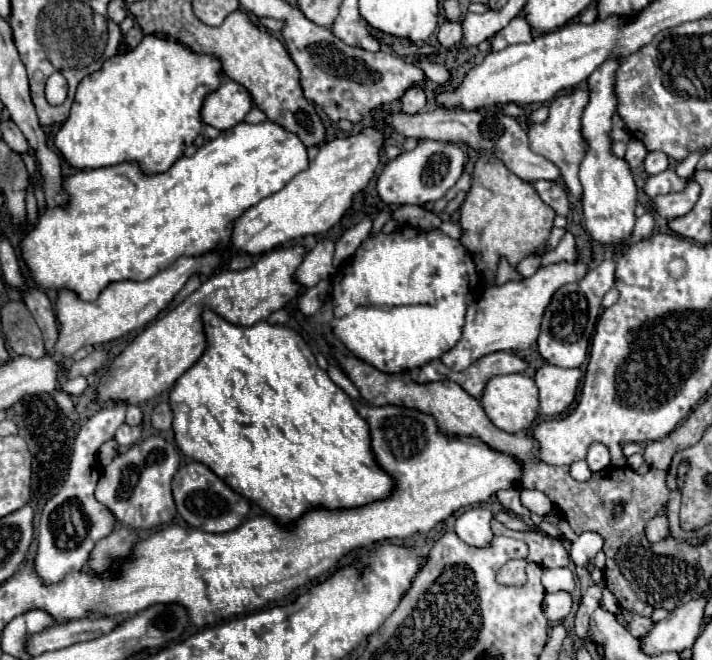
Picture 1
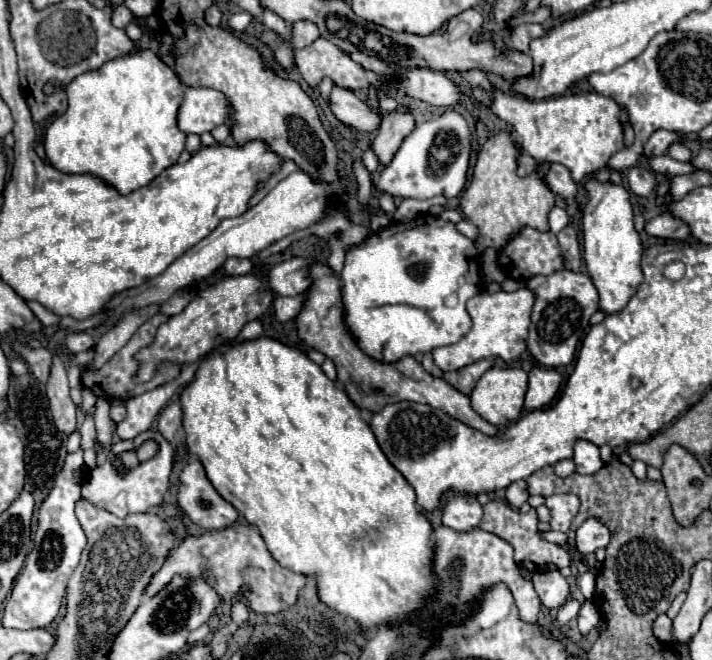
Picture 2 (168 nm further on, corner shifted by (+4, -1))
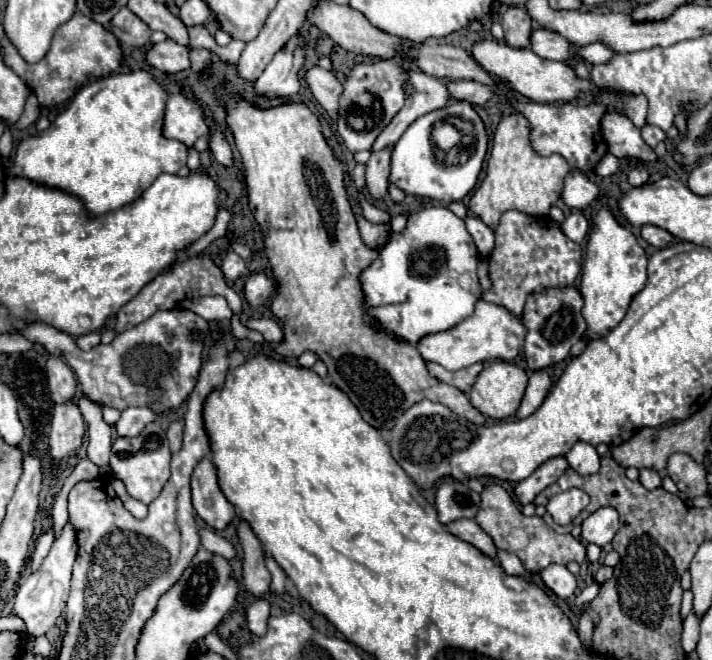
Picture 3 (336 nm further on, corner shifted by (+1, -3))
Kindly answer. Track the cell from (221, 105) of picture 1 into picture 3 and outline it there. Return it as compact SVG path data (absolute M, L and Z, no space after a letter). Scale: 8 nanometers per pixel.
M182 92L170 94L164 116L164 136L192 146L200 136L210 132L206 112L198 100L190 100Z

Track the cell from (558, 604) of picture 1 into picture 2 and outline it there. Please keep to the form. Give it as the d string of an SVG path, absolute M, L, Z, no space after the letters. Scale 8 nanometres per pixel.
M557 570L535 572L533 574L533 586L535 586L535 592L539 594L539 600L549 610L561 608L565 604L565 600L569 598L569 582Z

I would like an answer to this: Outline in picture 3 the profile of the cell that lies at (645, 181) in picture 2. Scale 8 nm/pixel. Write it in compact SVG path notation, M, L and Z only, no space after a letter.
M638 166L638 168L634 168L634 170L630 170L628 172L628 182L630 182L630 186L644 186L646 182L648 182L648 172L646 172L646 168L644 166Z

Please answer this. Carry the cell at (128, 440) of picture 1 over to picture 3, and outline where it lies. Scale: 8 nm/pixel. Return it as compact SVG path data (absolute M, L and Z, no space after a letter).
M126 408L122 410L120 420L114 424L118 436L126 436L126 438L136 438L140 436L140 432L150 424L156 422L158 414L152 408Z

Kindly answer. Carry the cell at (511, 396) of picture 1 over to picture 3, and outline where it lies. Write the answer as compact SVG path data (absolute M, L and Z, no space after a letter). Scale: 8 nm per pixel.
M494 362L480 372L468 398L486 418L508 420L516 414L526 384L528 376L522 368L508 362Z

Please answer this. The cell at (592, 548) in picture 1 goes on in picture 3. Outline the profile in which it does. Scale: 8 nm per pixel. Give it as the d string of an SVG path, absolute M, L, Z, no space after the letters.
M610 506L596 510L582 522L582 538L604 548L618 532L618 512Z

